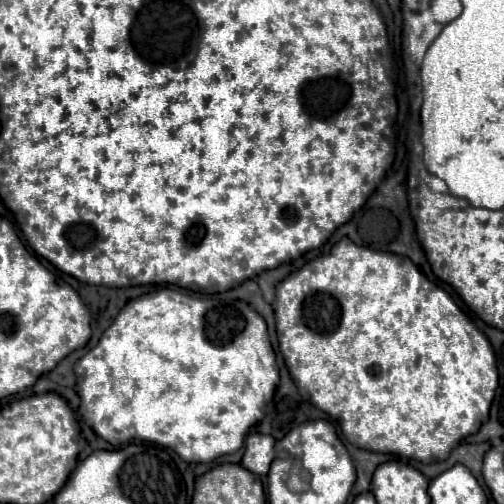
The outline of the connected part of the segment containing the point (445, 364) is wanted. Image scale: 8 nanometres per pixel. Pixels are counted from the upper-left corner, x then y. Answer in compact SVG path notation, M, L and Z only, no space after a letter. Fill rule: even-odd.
M343 238L341 242L333 246L330 253L307 262L303 267L288 275L277 286L273 308L275 308L275 320L277 320L279 348L285 356L285 364L299 392L307 394L311 404L327 412L339 424L341 432L353 446L371 450L371 452L405 456L405 458L413 458L413 460L429 464L429 462L445 460L449 452L465 436L475 434L479 426L489 418L489 410L497 388L496 358L489 340L477 330L473 320L457 308L450 294L428 280L421 269L415 266L407 256L399 256L391 252L377 252L377 250L353 244L349 238Z

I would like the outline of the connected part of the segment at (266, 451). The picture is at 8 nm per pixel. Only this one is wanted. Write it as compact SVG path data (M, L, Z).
M253 432L245 440L245 454L241 460L241 466L251 470L257 476L265 476L269 472L269 466L275 458L275 440L273 436Z

